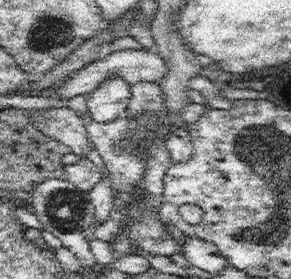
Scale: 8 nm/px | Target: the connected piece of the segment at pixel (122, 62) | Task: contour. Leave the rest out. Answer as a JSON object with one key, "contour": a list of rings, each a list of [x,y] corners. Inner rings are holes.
{"contour":[[[125,49],[115,52],[105,52],[102,57],[94,61],[92,64],[81,68],[76,74],[73,74],[70,78],[67,78],[62,86],[55,88],[56,94],[63,99],[69,99],[74,96],[82,94],[88,96],[91,92],[94,92],[96,88],[102,84],[103,80],[106,80],[112,75],[120,75],[124,77],[126,83],[130,86],[139,83],[140,81],[154,82],[158,79],[162,80],[163,76],[167,73],[167,64],[156,50],[146,49]]]}

